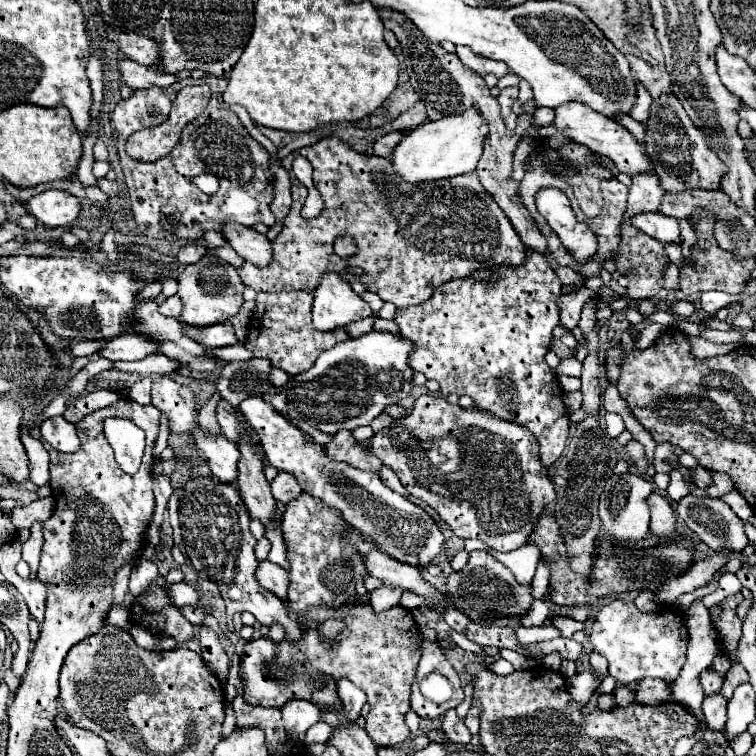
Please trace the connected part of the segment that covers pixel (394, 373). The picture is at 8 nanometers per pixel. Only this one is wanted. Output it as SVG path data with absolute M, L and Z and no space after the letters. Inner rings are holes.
M370 331L370 333L366 333L366 335L360 335L360 337L350 337L350 339L346 339L346 341L342 341L342 343L336 343L332 349L328 349L328 351L322 351L320 353L320 357L316 359L316 363L308 369L308 371L302 371L300 375L294 375L294 377L290 377L290 381L286 383L286 399L288 399L288 405L286 405L286 413L292 417L292 419L296 419L296 421L306 421L306 423L310 423L312 427L316 427L316 429L320 429L320 431L324 431L324 433L338 433L338 431L342 431L342 429L354 429L354 427L360 427L360 425L370 425L370 421L374 419L374 417L378 417L382 411L384 411L384 407L386 405L392 405L392 403L398 403L400 399L406 399L408 395L410 395L410 391L412 391L412 369L408 367L408 353L412 351L412 343L408 343L406 339L402 339L400 335L394 335L394 333L384 333L384 331Z

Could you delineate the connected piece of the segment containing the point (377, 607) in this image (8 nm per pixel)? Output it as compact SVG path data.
M382 585L382 587L374 589L374 591L370 591L370 605L372 605L372 609L376 613L382 613L382 611L388 611L390 607L396 607L400 595L402 595L400 587Z

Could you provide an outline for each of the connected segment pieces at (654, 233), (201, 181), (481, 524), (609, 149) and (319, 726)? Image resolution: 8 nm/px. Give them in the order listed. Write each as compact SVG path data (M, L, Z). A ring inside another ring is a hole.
M658 211L636 213L634 217L628 219L628 223L632 223L632 227L644 231L646 235L660 239L662 243L682 243L678 221L674 217L662 215Z
M200 175L195 177L193 181L202 192L208 195L214 194L219 187L218 179L214 175Z
M426 393L426 395L420 395L416 401L414 401L414 407L410 411L410 415L406 417L400 417L396 419L394 425L378 431L370 441L368 441L368 451L372 451L384 465L388 465L396 475L398 479L402 481L402 485L408 489L410 495L414 497L420 497L424 503L428 503L430 507L434 507L440 517L452 527L452 531L456 531L458 537L462 539L480 539L484 541L486 545L498 549L498 551L512 551L512 549L518 549L522 547L526 541L528 541L528 535L532 533L542 509L546 503L554 501L556 499L556 491L554 491L554 483L548 479L548 469L540 463L538 459L538 443L536 443L536 437L526 429L526 427L520 427L516 423L510 423L510 421L504 421L504 419L498 419L494 415L490 415L488 411L482 411L480 407L460 407L460 405L450 405L444 397L438 397L438 395L432 395L432 393Z
M564 103L556 109L556 119L554 125L572 141L586 145L590 151L606 155L614 161L614 165L618 167L620 173L626 173L628 177L636 177L638 173L654 173L652 171L652 159L648 159L648 153L644 151L644 147L634 139L634 135L622 127L620 123L616 123L614 119L608 119L596 111L592 111L588 105L584 103Z
M320 720L306 732L305 743L325 743L328 741L330 735L330 726L326 722Z

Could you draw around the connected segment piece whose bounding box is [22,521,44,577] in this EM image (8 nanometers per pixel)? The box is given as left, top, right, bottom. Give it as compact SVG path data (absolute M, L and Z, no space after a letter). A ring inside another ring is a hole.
M36 521L30 527L30 539L22 545L22 559L30 565L32 577L36 577L36 569L38 569L38 561L40 561L40 551L42 551L42 543L44 543L42 529L44 529L44 523Z

